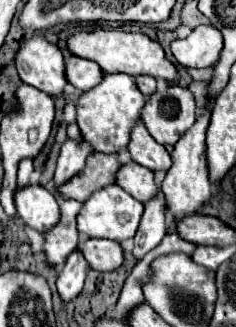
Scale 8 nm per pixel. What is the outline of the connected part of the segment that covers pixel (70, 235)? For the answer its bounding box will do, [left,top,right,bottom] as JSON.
[42,202,80,268]

